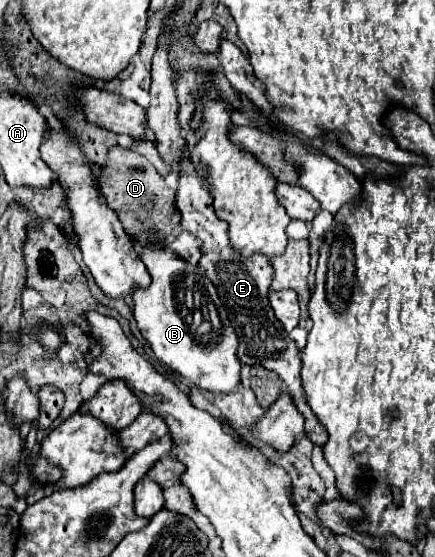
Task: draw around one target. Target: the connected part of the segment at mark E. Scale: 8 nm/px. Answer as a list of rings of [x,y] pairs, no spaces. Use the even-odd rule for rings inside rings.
[[[189,155],[185,161],[181,161],[181,173],[179,173],[179,189],[177,189],[177,209],[183,215],[183,229],[193,233],[197,239],[201,239],[201,261],[199,267],[205,269],[207,277],[213,281],[223,305],[229,311],[229,321],[233,323],[237,337],[239,337],[239,359],[247,365],[263,365],[265,369],[275,371],[283,383],[287,385],[287,391],[293,395],[297,409],[305,415],[305,431],[311,431],[311,441],[317,445],[323,445],[327,441],[325,429],[313,417],[313,411],[309,409],[303,387],[301,387],[301,353],[295,345],[295,341],[287,335],[283,325],[275,319],[273,309],[269,307],[267,293],[273,277],[273,267],[265,255],[253,255],[249,259],[241,257],[235,249],[229,245],[227,237],[227,225],[225,221],[217,219],[213,211],[213,195],[209,193],[211,185],[205,185],[201,177],[197,177],[197,169],[193,169],[193,161],[189,161]]]

